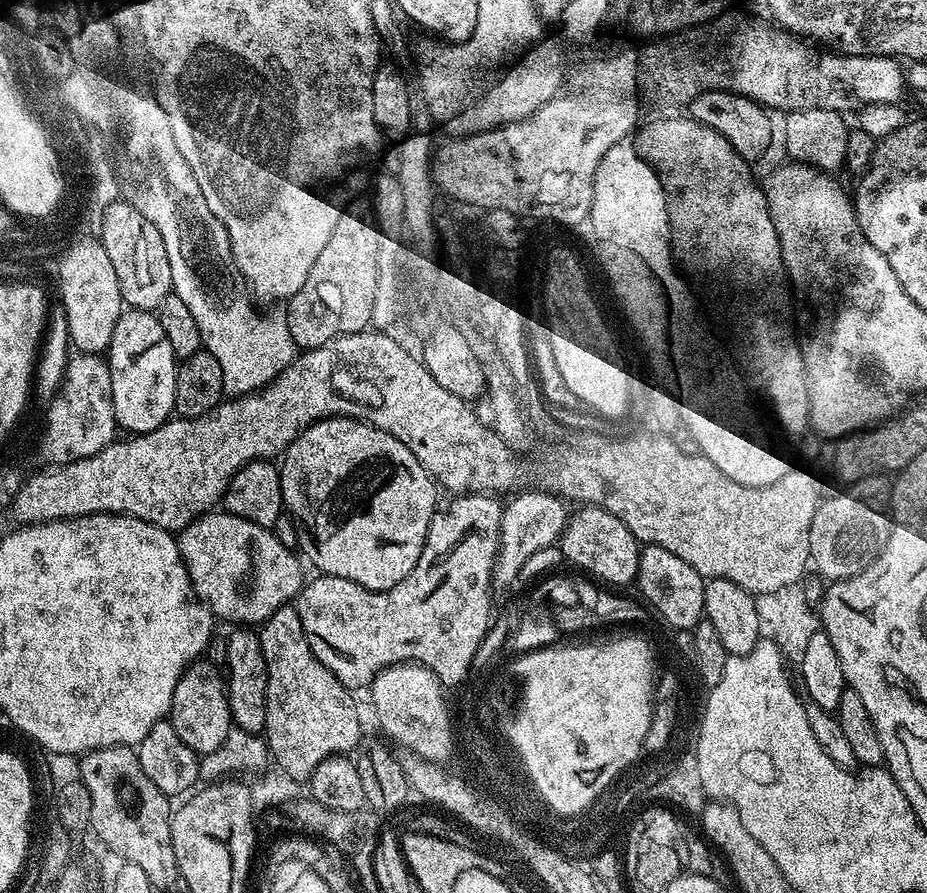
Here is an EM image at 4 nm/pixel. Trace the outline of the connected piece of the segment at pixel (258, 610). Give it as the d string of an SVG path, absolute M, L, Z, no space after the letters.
M223 510L206 512L187 524L178 534L178 543L196 596L217 621L229 620L232 626L263 625L274 610L291 605L306 583L306 575L300 569L301 557L293 549L282 546L272 528L263 528Z

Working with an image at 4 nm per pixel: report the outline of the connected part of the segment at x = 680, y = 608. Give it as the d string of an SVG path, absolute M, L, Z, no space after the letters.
M657 544L641 547L635 587L640 587L641 594L645 596L643 599L653 612L675 627L692 630L700 620L705 619L704 581L705 577L699 576L690 562L682 562L678 554L670 554L670 550L662 550L662 546Z

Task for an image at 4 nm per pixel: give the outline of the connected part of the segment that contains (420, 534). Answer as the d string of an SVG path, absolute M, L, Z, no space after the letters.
M329 416L327 420L319 420L302 429L292 439L292 445L284 449L278 467L283 511L292 517L296 543L303 559L307 563L309 560L317 573L346 578L371 592L385 592L398 586L398 582L414 570L430 522L438 511L438 485L422 462L418 462L394 434L386 434L386 430L375 428L364 420Z

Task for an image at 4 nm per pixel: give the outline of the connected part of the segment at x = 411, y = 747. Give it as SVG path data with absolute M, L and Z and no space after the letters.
M411 662L392 664L388 668L383 668L372 679L371 692L376 720L380 723L381 730L385 732L383 735L393 745L401 744L405 753L415 754L423 760L433 762L443 761L443 756L451 754L452 738L454 742L454 720L450 715L449 702L447 704L444 701L446 688L429 668Z

